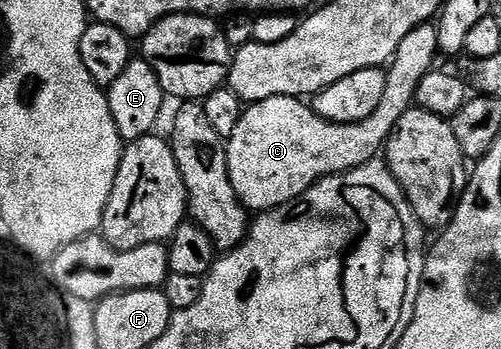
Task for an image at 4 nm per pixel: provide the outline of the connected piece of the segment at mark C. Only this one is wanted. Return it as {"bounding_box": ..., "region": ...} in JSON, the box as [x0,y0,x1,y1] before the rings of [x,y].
{"bounding_box":[226,25,439,212],"region":[[[437,25],[412,28],[400,40],[400,48],[394,54],[392,66],[398,70],[387,73],[386,95],[380,108],[372,116],[352,124],[324,120],[313,105],[300,98],[276,96],[249,103],[240,116],[240,124],[236,124],[236,132],[226,142],[228,176],[243,206],[250,212],[275,210],[297,202],[320,178],[343,174],[375,161],[383,153],[400,116],[415,105],[422,79],[419,72],[435,69],[434,57],[439,54]]]}

